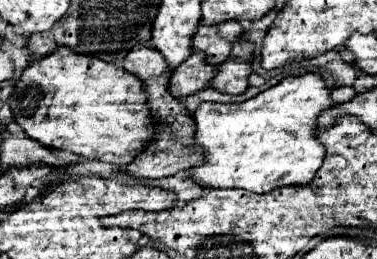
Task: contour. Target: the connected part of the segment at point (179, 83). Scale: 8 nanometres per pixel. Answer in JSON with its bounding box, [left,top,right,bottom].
[167,50,213,98]

